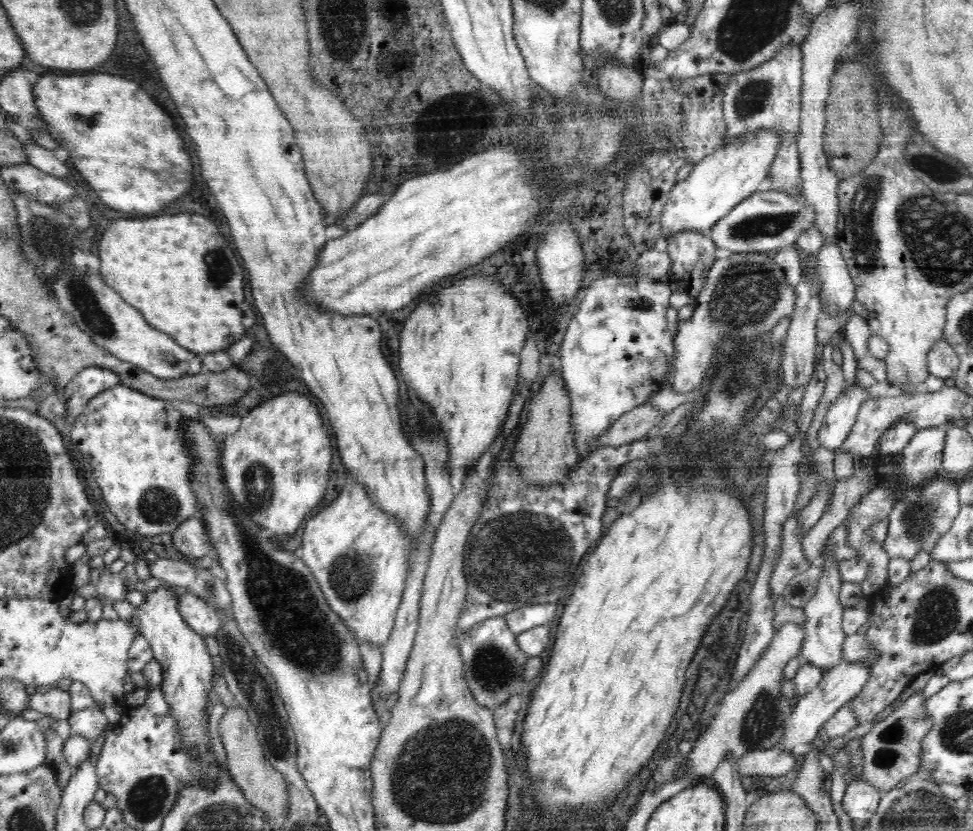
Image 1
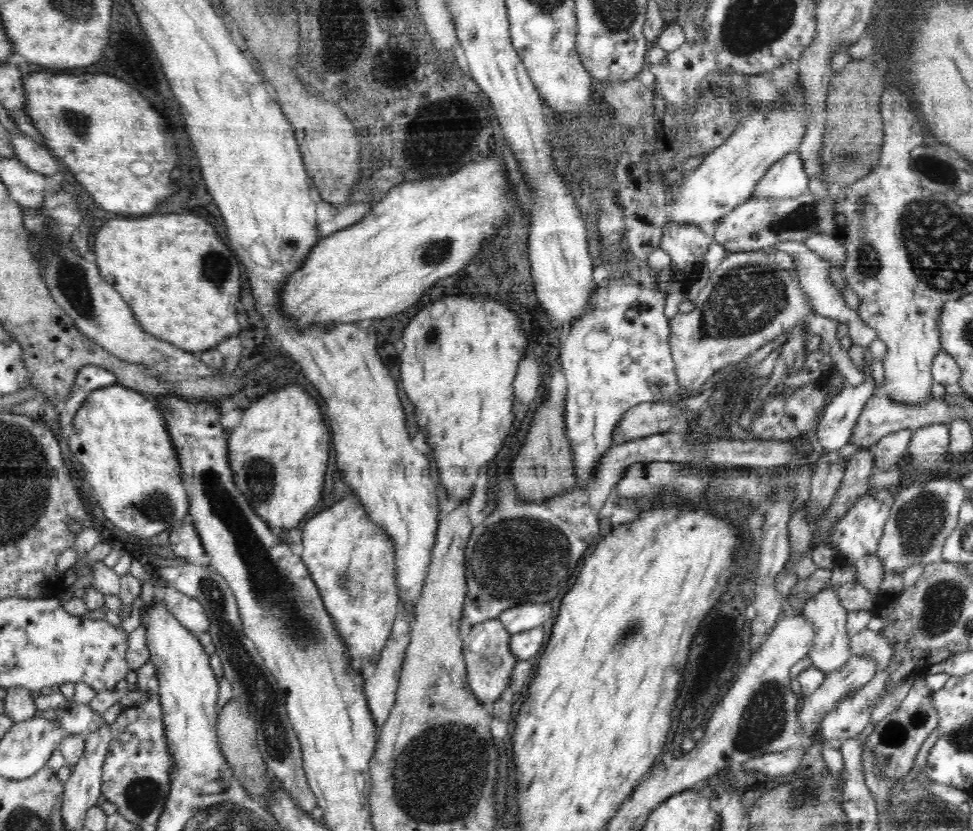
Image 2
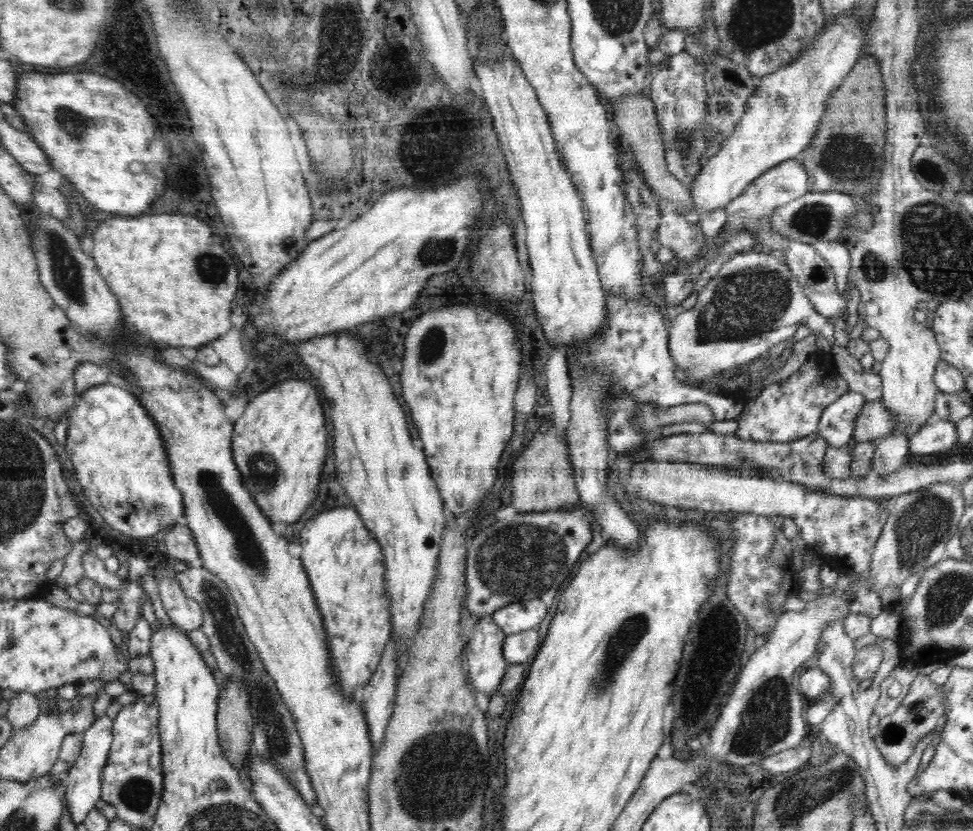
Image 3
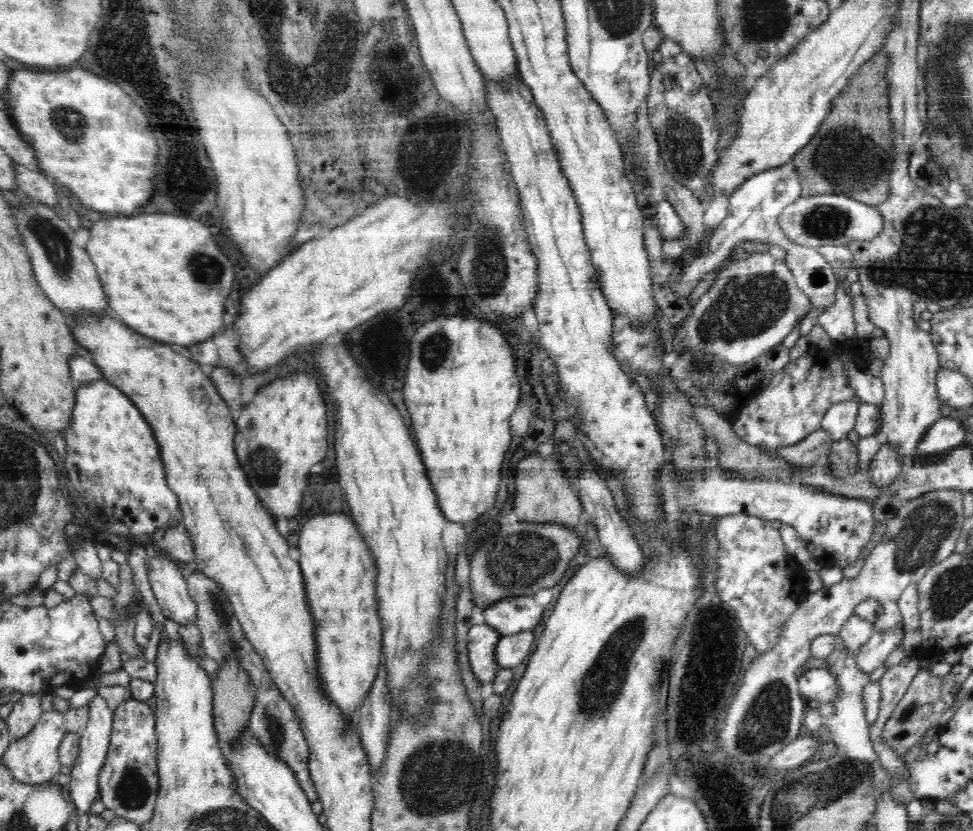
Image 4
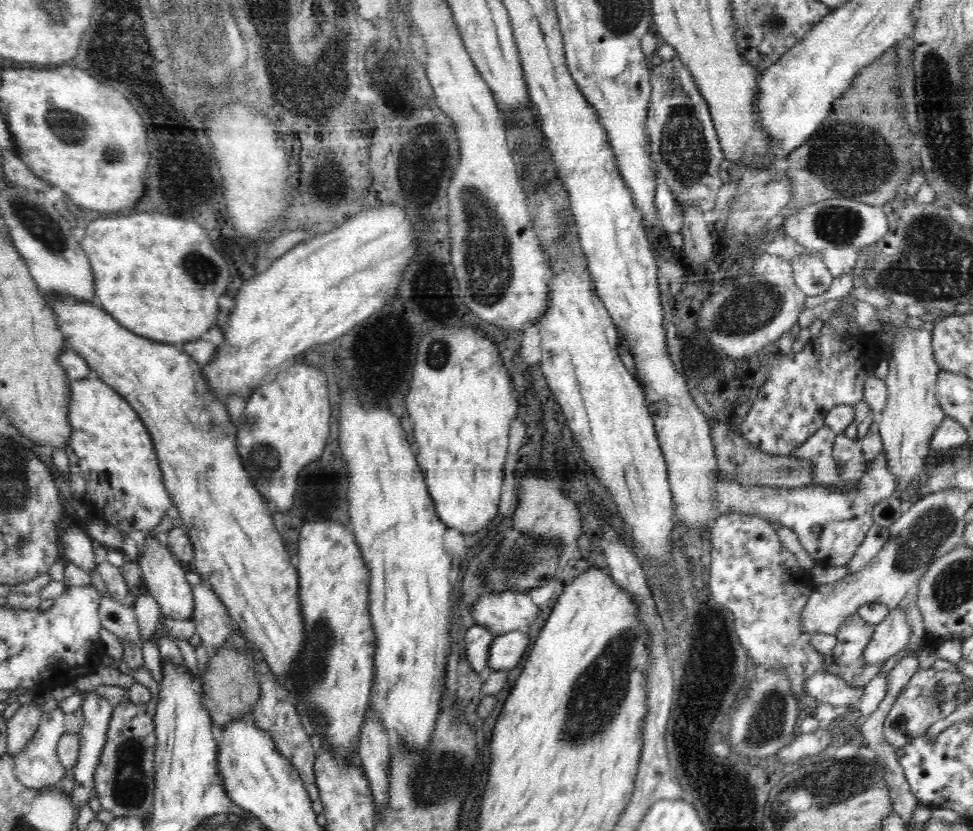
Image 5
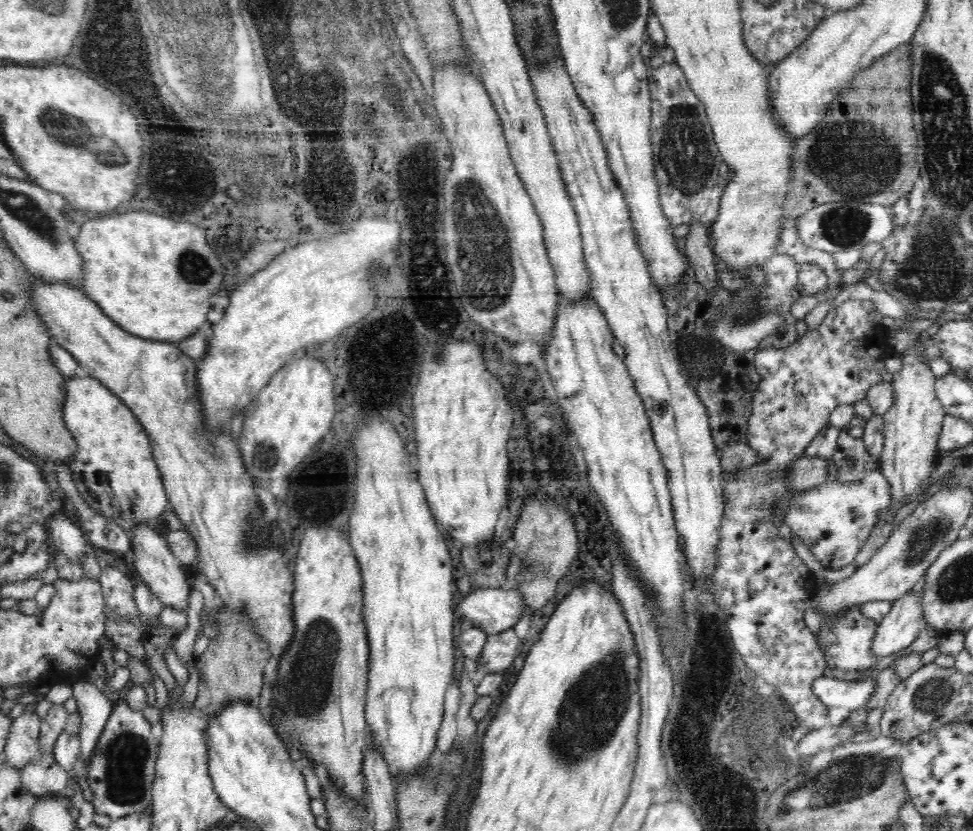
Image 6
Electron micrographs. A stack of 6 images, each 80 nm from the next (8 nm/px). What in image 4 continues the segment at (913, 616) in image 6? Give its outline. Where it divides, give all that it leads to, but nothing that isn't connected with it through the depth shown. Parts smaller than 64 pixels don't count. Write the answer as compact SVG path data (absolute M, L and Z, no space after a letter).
M900 625L885 631L875 631L855 656L858 668L866 673L880 668L892 652L901 648L903 638L904 627Z

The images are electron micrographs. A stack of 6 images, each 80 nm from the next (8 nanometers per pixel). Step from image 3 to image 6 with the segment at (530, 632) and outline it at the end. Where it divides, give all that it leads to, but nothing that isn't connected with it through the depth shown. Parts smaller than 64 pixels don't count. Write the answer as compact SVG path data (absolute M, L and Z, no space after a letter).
M513 628L489 634L477 662L477 669L486 675L498 671L508 672L523 646L524 642L518 638Z

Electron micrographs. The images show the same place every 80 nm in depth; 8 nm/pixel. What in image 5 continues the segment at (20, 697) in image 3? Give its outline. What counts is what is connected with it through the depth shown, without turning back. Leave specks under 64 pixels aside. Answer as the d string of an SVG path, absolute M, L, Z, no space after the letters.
M33 701L21 705L18 712L6 720L7 724L7 750L6 752L12 757L28 746L32 736L42 720L42 706L35 704Z

